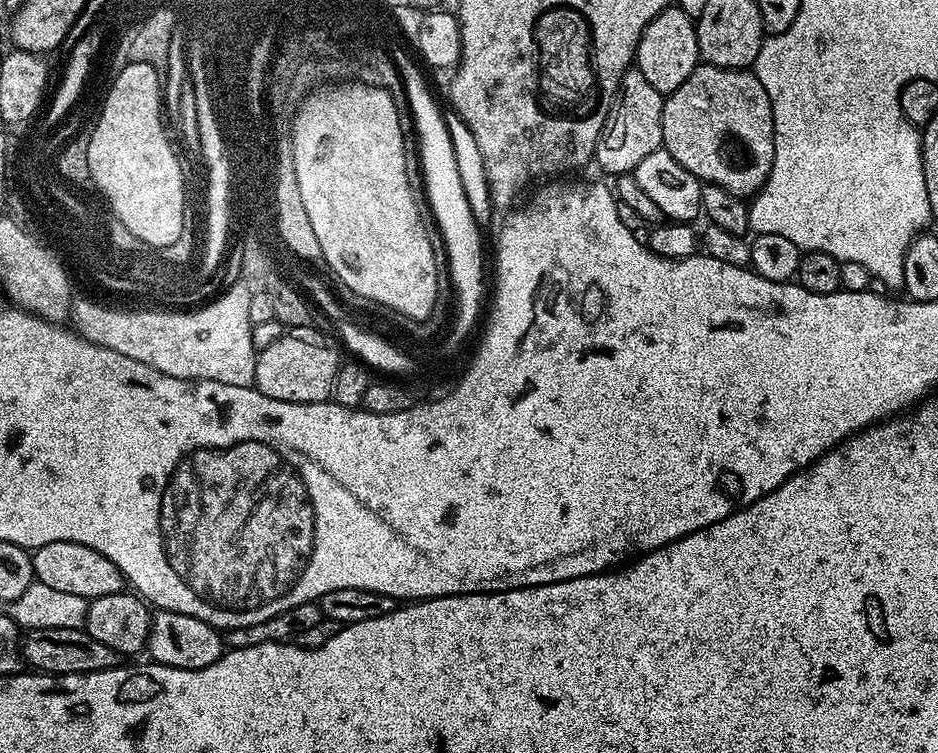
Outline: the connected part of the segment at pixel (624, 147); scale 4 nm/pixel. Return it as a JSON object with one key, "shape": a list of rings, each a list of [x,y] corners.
{"shape":[[[636,67],[628,69],[622,78],[620,89],[612,99],[612,109],[608,112],[606,122],[602,126],[602,134],[596,143],[594,164],[604,172],[609,172],[612,178],[635,173],[638,162],[643,162],[654,150],[662,147],[662,110],[665,97]]]}

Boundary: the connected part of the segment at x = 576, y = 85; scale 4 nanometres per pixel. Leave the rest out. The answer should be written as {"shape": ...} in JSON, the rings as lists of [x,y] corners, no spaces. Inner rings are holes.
{"shape":[[[566,8],[552,10],[552,14],[546,14],[540,20],[540,42],[544,56],[544,77],[547,78],[546,83],[538,89],[542,90],[542,102],[546,102],[546,106],[556,106],[556,104],[566,106],[580,102],[572,98],[584,98],[588,94],[592,78],[590,74],[594,74],[590,24],[586,26],[586,16],[580,10],[566,10]]]}

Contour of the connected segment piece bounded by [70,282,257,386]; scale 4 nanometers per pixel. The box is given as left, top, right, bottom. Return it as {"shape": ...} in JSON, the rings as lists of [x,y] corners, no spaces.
{"shape":[[[236,282],[223,290],[222,297],[224,300],[212,298],[206,306],[191,310],[168,310],[172,312],[123,312],[77,299],[70,309],[70,320],[75,331],[90,342],[146,362],[162,374],[183,380],[226,382],[226,386],[252,386],[257,350],[252,341],[250,296],[246,285]]]}

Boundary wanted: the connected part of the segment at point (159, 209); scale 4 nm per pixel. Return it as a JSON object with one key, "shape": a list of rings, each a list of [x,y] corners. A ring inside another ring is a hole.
{"shape":[[[135,64],[124,72],[124,76],[120,76],[120,80],[116,80],[116,88],[112,88],[112,96],[108,96],[108,108],[104,108],[104,120],[100,120],[100,132],[96,132],[96,140],[88,145],[93,185],[108,191],[106,204],[111,213],[121,220],[129,237],[147,247],[170,246],[178,238],[184,224],[186,177],[164,133],[164,121],[165,117],[156,113],[156,75],[145,64]]]}

